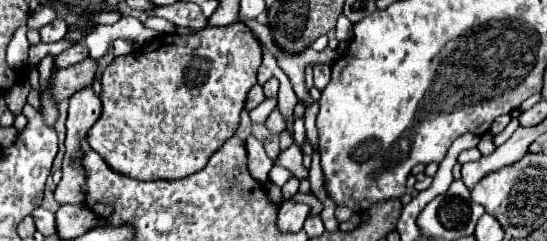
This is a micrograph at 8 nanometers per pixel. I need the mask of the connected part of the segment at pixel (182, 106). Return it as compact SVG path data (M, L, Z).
M232 23L232 25L224 25L224 27L206 27L194 35L158 35L156 39L152 39L150 43L142 45L138 51L132 51L128 55L120 55L116 57L102 73L102 115L100 119L94 123L94 127L88 133L88 143L94 151L98 151L102 155L102 159L106 159L106 163L122 173L128 175L132 179L140 179L140 181L156 181L156 179L182 179L188 177L192 173L196 173L198 169L202 169L210 155L214 151L218 151L222 147L222 143L232 137L238 129L238 121L240 121L240 113L244 109L244 101L248 91L256 85L256 75L258 75L258 67L262 65L262 43L260 39L254 35L254 31L244 25L244 23Z

